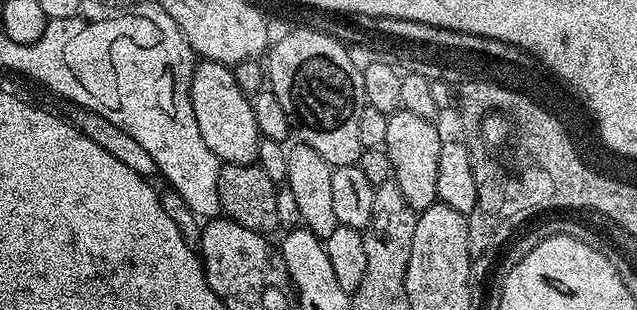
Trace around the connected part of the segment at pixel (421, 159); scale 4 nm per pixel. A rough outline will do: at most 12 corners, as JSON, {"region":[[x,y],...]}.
{"region":[[424,115],[387,118],[393,180],[415,212],[438,199],[442,141]]}

